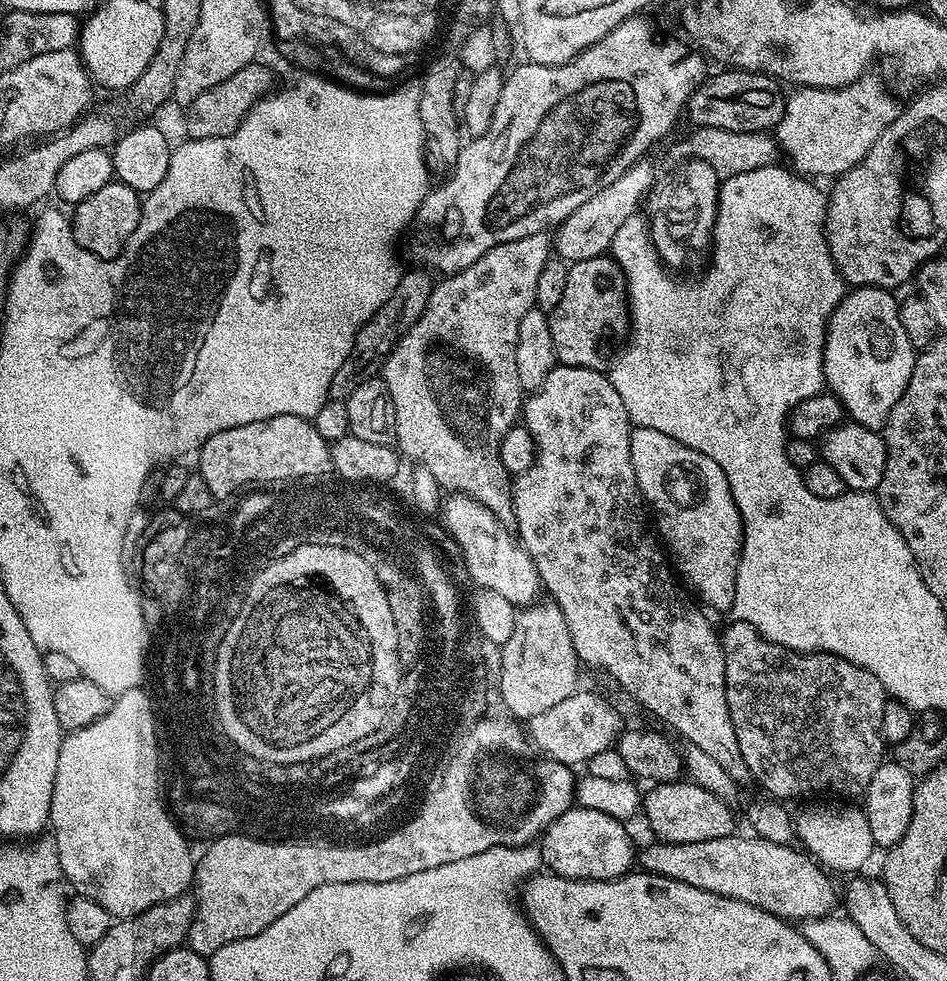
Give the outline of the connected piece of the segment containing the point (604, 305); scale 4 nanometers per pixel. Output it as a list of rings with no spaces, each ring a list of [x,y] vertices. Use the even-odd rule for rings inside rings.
[[[603,254],[573,263],[568,269],[566,288],[562,290],[562,298],[553,312],[550,313],[550,334],[554,338],[554,350],[560,364],[568,364],[572,368],[592,368],[596,372],[604,372],[604,355],[612,348],[612,343],[620,336],[620,323],[630,316],[628,307],[628,283],[620,264],[611,255]]]

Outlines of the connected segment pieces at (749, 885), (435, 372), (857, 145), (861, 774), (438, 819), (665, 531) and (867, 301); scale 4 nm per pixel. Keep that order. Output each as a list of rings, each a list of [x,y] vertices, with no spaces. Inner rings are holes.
[[[733,834],[726,838],[710,838],[710,842],[685,844],[651,842],[652,844],[646,845],[644,849],[639,849],[638,864],[645,872],[654,872],[657,876],[674,878],[678,882],[698,886],[698,890],[706,890],[710,894],[750,902],[750,906],[758,906],[789,922],[816,920],[820,916],[829,915],[835,909],[832,907],[838,904],[838,888],[836,892],[835,886],[832,885],[833,877],[813,857],[800,850],[795,852],[795,847],[770,842],[755,834],[740,835]]]
[[[535,232],[514,242],[502,242],[486,250],[466,270],[445,275],[441,279],[444,281],[433,287],[430,302],[426,302],[418,322],[402,334],[382,364],[382,379],[390,390],[390,398],[394,398],[395,443],[400,452],[417,460],[419,467],[430,470],[441,489],[474,498],[501,522],[513,519],[514,480],[502,466],[500,443],[522,412],[516,361],[518,322],[536,302],[538,274],[542,274],[550,259],[550,240],[546,237],[544,232]]]
[[[865,74],[856,81],[855,84],[845,84],[843,88],[802,88],[797,87],[793,96],[789,95],[784,101],[784,113],[780,119],[780,123],[776,125],[774,129],[774,135],[778,141],[779,147],[788,151],[787,163],[790,165],[791,171],[796,175],[805,178],[820,178],[816,176],[829,176],[829,178],[835,178],[843,174],[846,170],[853,168],[856,164],[859,164],[863,160],[866,153],[870,150],[870,146],[874,146],[874,142],[878,142],[878,134],[882,134],[882,130],[886,130],[886,126],[890,122],[894,122],[894,118],[898,114],[898,107],[891,100],[890,97],[884,93],[884,88],[876,80],[871,80],[871,75]]]
[[[733,619],[731,623],[719,633],[726,662],[726,702],[749,777],[756,779],[769,797],[780,802],[789,802],[795,796],[812,798],[815,792],[833,792],[836,798],[863,797],[870,778],[874,778],[874,770],[886,760],[882,738],[886,693],[882,682],[870,670],[862,670],[862,666],[854,666],[854,662],[846,662],[841,656],[829,652],[795,652],[770,642],[746,622]]]
[[[506,717],[498,718],[492,724],[478,725],[476,732],[470,733],[470,739],[464,740],[464,744],[460,744],[460,748],[456,748],[456,756],[452,756],[452,760],[448,760],[448,764],[444,764],[444,768],[440,768],[440,772],[436,772],[436,780],[432,780],[432,788],[428,788],[428,804],[424,804],[424,812],[420,812],[420,816],[416,816],[416,820],[412,820],[412,824],[408,824],[408,828],[404,828],[404,832],[396,832],[396,836],[384,840],[384,844],[357,846],[357,848],[300,848],[299,846],[275,848],[269,844],[252,844],[252,840],[248,840],[245,836],[215,837],[209,843],[212,845],[205,850],[204,857],[201,860],[199,857],[194,868],[196,914],[192,917],[192,925],[187,938],[187,943],[192,951],[205,958],[211,958],[218,950],[222,950],[222,946],[226,946],[230,942],[238,942],[242,938],[250,938],[254,934],[266,930],[266,926],[270,926],[270,922],[282,918],[282,914],[286,914],[286,910],[290,910],[290,906],[298,906],[298,902],[302,902],[302,898],[306,898],[306,894],[310,894],[310,890],[318,890],[318,886],[353,884],[354,882],[370,882],[371,884],[394,882],[398,878],[406,878],[410,874],[418,874],[422,870],[434,870],[434,866],[446,866],[446,862],[458,862],[470,858],[474,854],[482,854],[482,850],[503,847],[517,848],[523,844],[533,843],[567,808],[573,807],[578,780],[577,777],[572,777],[573,769],[569,765],[560,764],[553,759],[540,758],[537,764],[532,760],[523,764],[520,761],[520,755],[524,752],[524,744],[522,741],[516,740],[520,736],[520,728],[521,725],[517,721],[509,720]]]
[[[638,427],[632,429],[630,462],[634,462],[634,478],[638,478],[644,503],[654,517],[655,531],[670,557],[671,567],[701,605],[727,613],[738,586],[744,527],[722,466],[697,448],[662,434],[662,430]]]
[[[853,287],[832,312],[824,333],[827,391],[840,400],[855,423],[877,430],[883,429],[894,402],[902,398],[917,357],[906,330],[902,330],[897,297],[892,296],[887,288]]]

